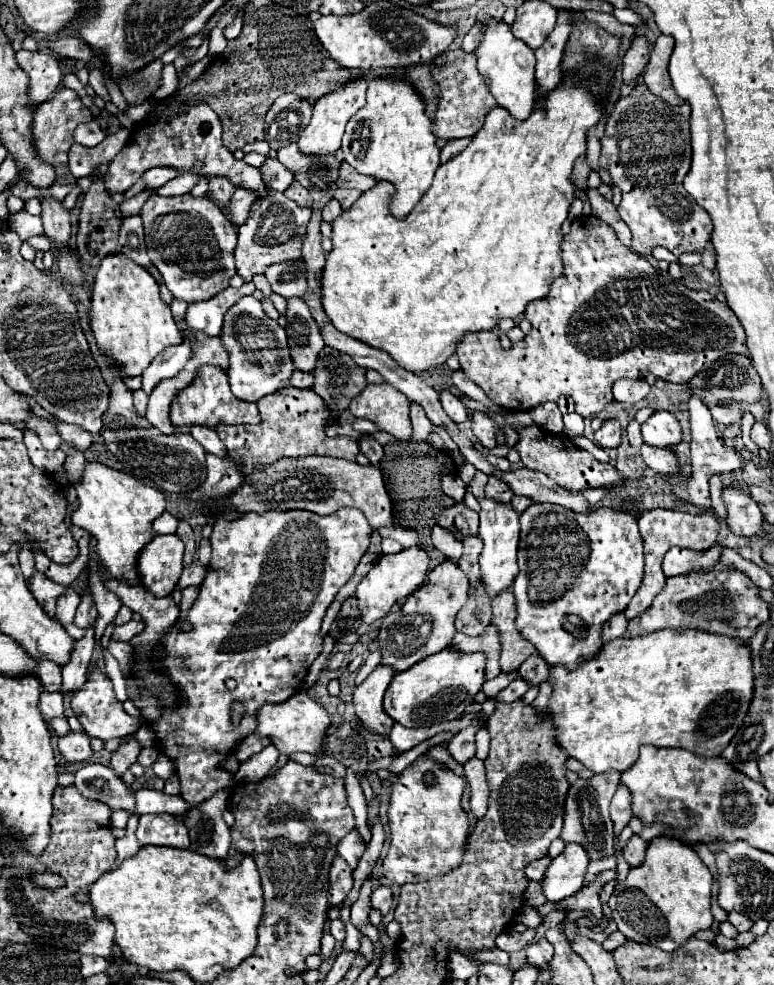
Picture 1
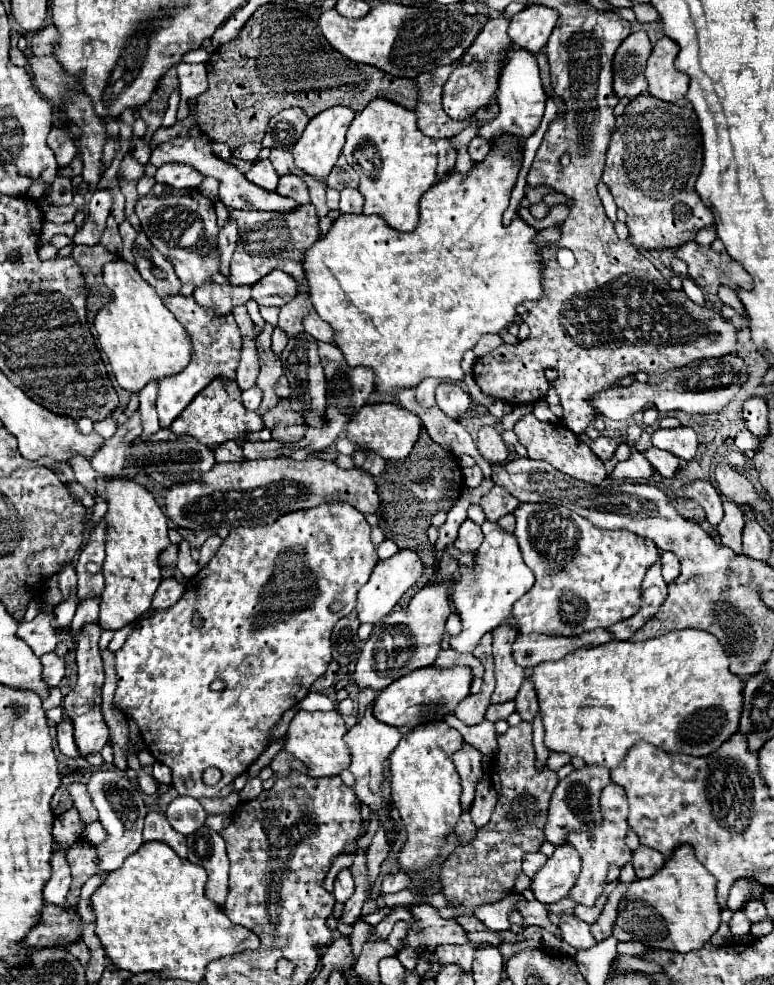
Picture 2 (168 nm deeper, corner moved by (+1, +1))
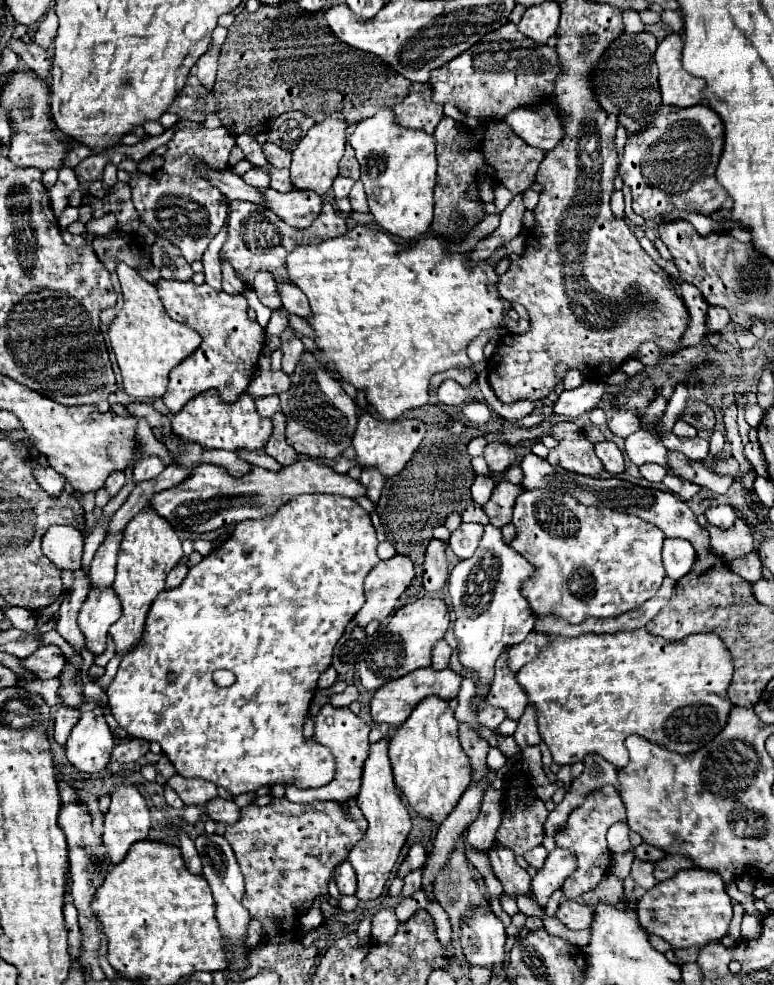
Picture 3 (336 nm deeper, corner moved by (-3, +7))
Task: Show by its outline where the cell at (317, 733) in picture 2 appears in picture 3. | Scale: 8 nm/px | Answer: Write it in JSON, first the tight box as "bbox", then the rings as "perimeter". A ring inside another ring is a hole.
{"bbox":[286,704,368,804],"perimeter":[[[330,704],[322,706],[320,712],[314,716],[314,736],[312,740],[316,744],[326,746],[334,758],[336,758],[336,774],[334,780],[328,782],[326,786],[320,788],[298,788],[294,784],[288,784],[286,788],[286,798],[290,802],[298,802],[298,804],[312,804],[318,800],[336,800],[336,802],[346,802],[350,796],[358,794],[358,784],[360,784],[360,776],[362,776],[362,764],[368,756],[368,724],[364,724],[356,714],[350,712],[350,708],[334,708]]]}

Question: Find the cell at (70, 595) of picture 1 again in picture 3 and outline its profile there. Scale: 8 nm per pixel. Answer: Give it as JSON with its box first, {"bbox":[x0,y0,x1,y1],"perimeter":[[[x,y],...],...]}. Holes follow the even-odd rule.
{"bbox":[42,526,84,570],"perimeter":[[[52,526],[42,538],[42,552],[60,570],[80,570],[84,534],[70,526]]]}

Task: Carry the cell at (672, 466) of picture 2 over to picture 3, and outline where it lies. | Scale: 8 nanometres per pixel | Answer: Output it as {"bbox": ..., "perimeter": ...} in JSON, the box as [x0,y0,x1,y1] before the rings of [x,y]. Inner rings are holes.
{"bbox":[626,430,668,468],"perimeter":[[[638,430],[626,438],[628,458],[640,466],[646,462],[656,462],[668,468],[668,450],[654,430]]]}

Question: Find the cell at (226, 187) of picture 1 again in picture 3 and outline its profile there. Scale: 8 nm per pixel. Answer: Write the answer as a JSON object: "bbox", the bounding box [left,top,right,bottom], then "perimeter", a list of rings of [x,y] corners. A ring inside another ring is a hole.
{"bbox":[222,260,246,294],"perimeter":[[[222,260],[222,290],[228,294],[240,294],[242,288],[246,288],[246,284],[236,276],[230,262]]]}

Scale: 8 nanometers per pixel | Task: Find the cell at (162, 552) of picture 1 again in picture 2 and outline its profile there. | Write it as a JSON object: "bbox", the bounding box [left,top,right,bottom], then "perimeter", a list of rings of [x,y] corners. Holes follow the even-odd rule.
{"bbox":[160,544,178,568],"perimeter":[[[172,544],[168,550],[164,550],[160,554],[160,564],[162,566],[168,566],[168,568],[174,568],[176,566],[176,558],[178,558],[178,546]]]}

